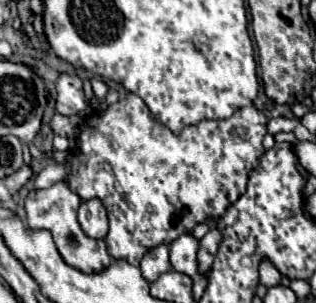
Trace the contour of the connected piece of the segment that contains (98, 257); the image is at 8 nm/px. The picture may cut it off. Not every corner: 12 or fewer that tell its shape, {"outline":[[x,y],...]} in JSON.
{"outline":[[67,183],[31,191],[27,225],[49,229],[65,263],[95,273],[105,241],[83,235],[81,199]]}

